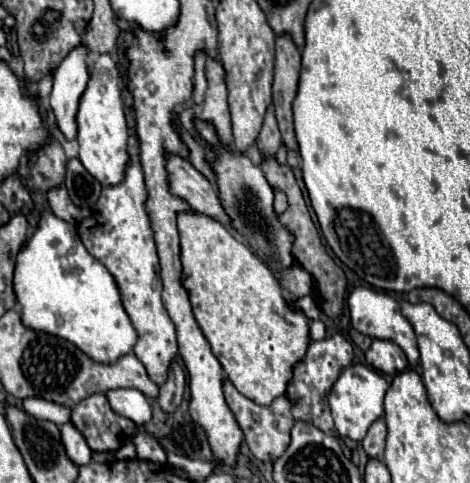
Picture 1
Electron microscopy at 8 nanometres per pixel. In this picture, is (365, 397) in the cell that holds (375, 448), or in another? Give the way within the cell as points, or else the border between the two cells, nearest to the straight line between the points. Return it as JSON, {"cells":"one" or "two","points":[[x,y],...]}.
{"cells":"two","points":[[359,443],[366,437],[366,434],[368,433],[368,430],[372,427],[372,424],[375,424],[376,420],[383,418]]}

